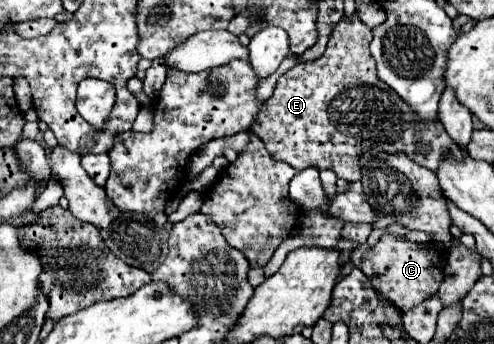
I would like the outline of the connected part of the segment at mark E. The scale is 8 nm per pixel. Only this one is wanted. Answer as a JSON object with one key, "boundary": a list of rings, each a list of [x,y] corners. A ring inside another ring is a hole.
{"boundary":[[[358,16],[342,18],[332,30],[326,52],[318,60],[300,62],[278,78],[274,94],[262,104],[262,110],[252,124],[252,132],[262,138],[270,156],[290,164],[296,170],[304,170],[308,166],[318,168],[320,172],[332,170],[338,178],[344,178],[348,182],[360,180],[358,158],[364,148],[378,148],[384,152],[408,152],[414,162],[430,170],[436,170],[446,156],[452,156],[458,162],[466,158],[466,152],[444,132],[444,126],[440,122],[420,122],[416,114],[396,96],[396,92],[392,92],[388,84],[378,80],[376,64],[368,50],[370,42],[372,30],[364,26]]]}

